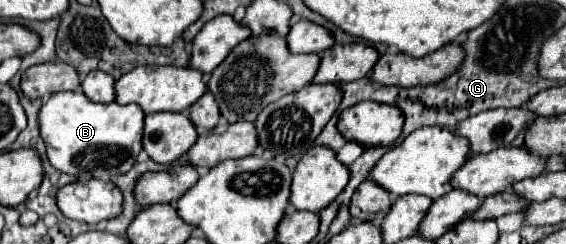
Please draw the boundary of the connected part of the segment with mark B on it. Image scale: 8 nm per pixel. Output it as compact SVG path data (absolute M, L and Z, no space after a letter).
M56 92L54 96L50 96L44 106L40 108L40 136L48 148L48 158L50 164L54 168L58 168L60 172L66 174L86 174L90 172L96 178L104 178L108 180L110 176L116 174L124 174L128 172L138 154L142 152L142 134L144 134L144 110L138 104L118 104L118 102L110 102L110 104L96 104L92 102L88 96L84 96L84 92Z

